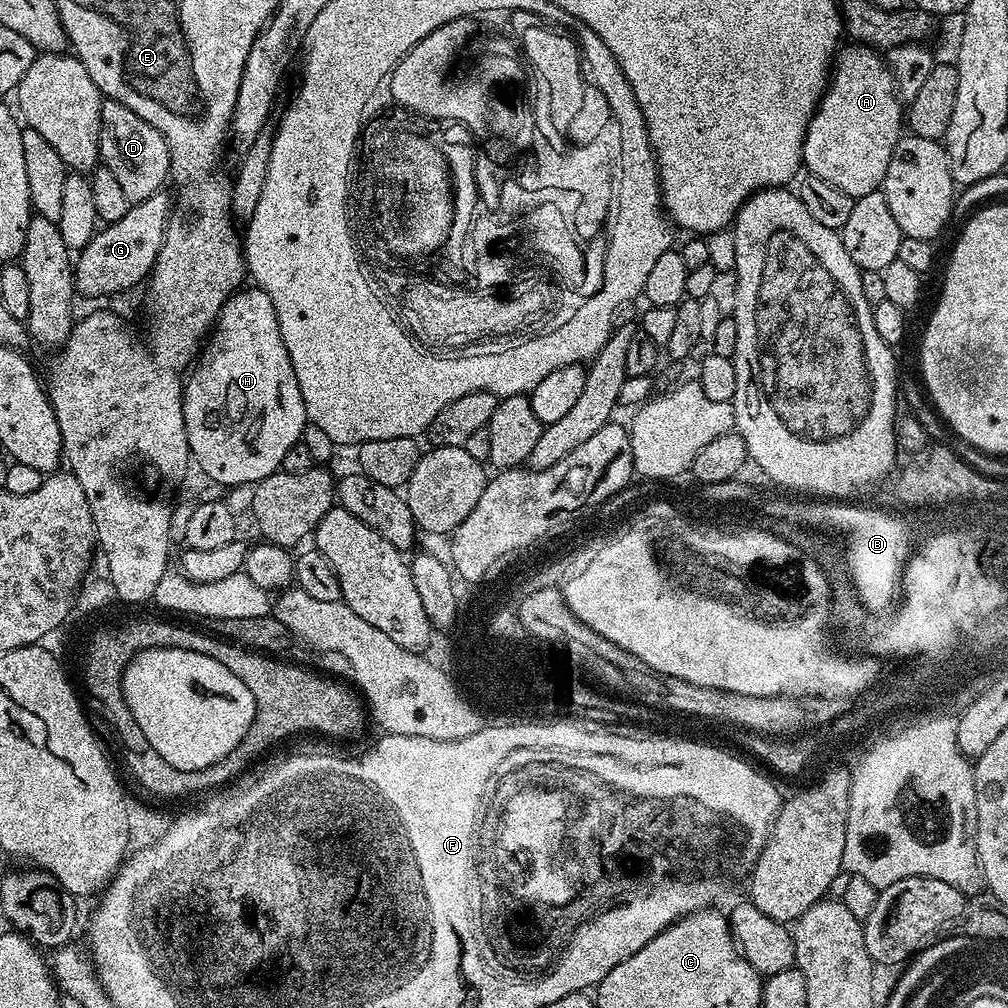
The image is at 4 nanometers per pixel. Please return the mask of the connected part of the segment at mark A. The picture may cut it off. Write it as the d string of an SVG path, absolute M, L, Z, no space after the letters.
M846 44L834 57L834 71L831 73L830 83L808 124L802 164L811 175L822 178L822 182L830 182L830 186L838 186L842 194L850 194L855 198L875 192L883 185L886 166L890 166L890 154L894 154L894 146L902 135L906 112L896 94L892 69L888 67L885 57L867 44Z

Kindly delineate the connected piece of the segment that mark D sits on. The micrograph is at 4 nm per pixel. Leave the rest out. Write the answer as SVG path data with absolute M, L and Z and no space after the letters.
M105 99L100 106L100 159L103 167L117 176L129 205L142 202L150 198L150 194L161 191L172 170L166 138L162 138L150 122L138 118L134 110L126 110L122 102L110 99Z

